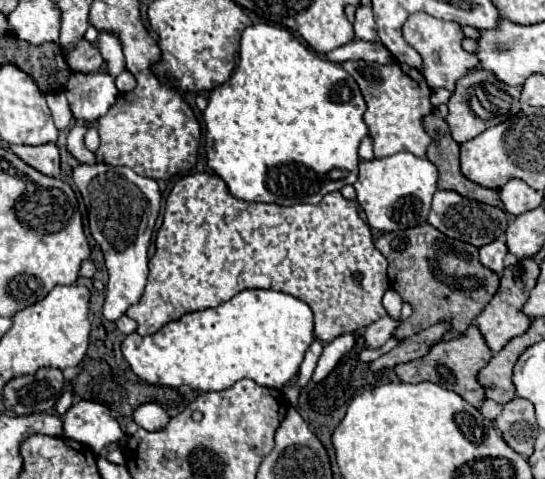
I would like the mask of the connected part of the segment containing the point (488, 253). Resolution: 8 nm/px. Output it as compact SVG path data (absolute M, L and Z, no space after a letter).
M496 239L496 241L480 247L480 261L482 261L484 267L492 269L494 273L502 273L502 269L504 269L502 261L504 261L504 255L506 253L508 253L506 245Z

